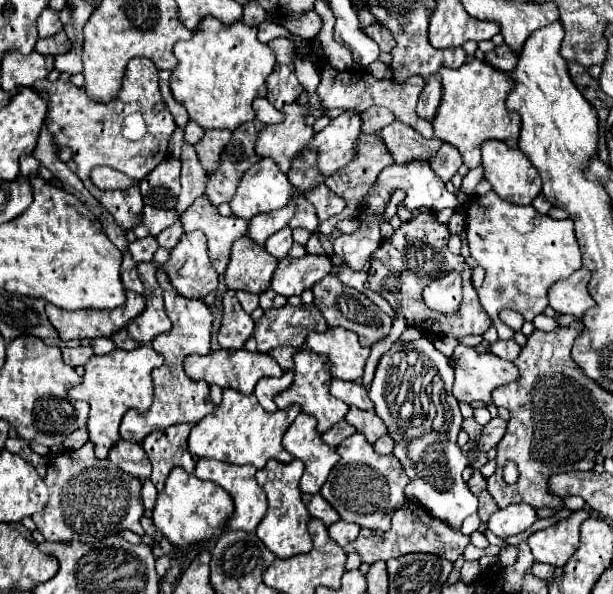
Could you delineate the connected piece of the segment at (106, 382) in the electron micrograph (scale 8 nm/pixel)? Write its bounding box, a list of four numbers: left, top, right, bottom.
[68,345,164,459]

